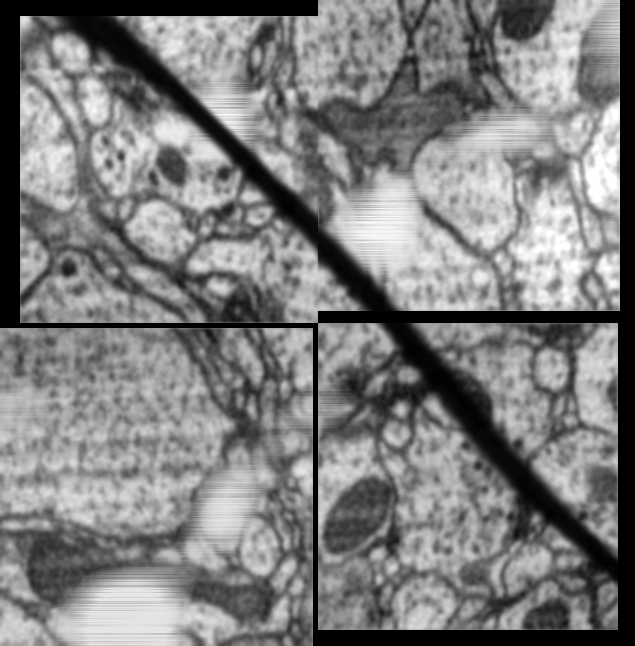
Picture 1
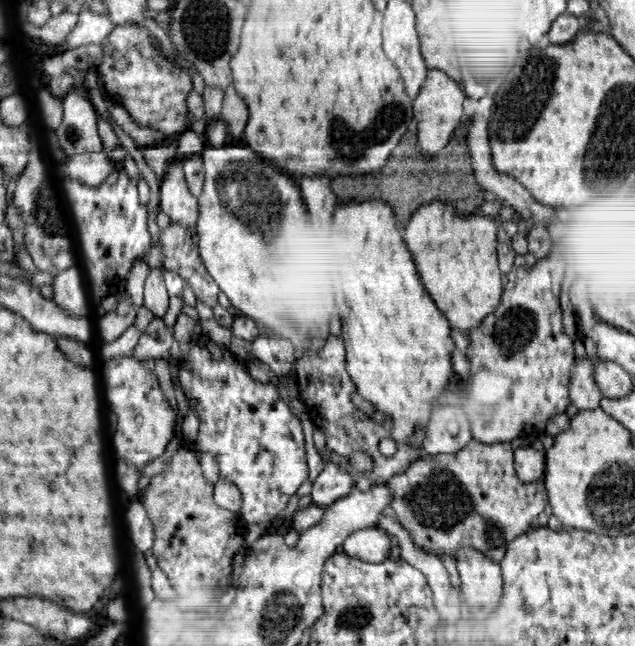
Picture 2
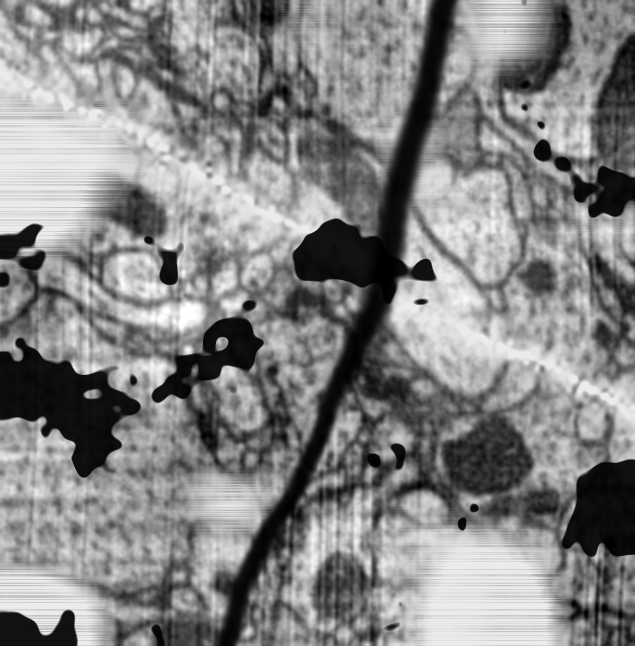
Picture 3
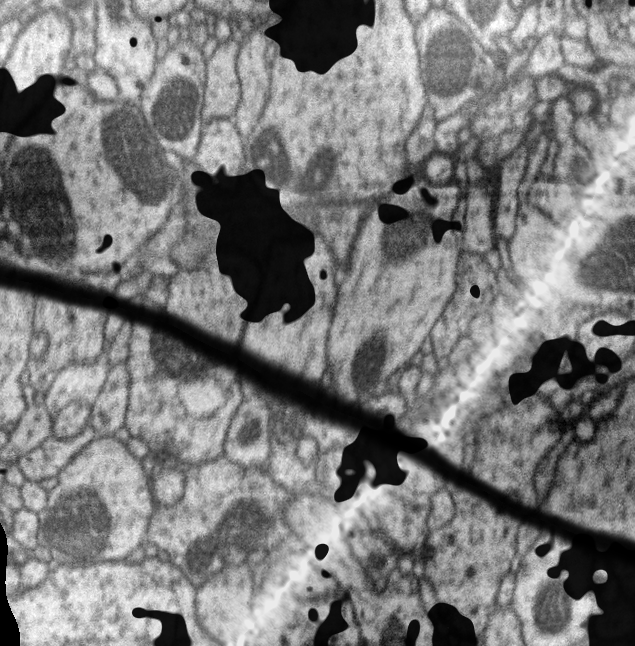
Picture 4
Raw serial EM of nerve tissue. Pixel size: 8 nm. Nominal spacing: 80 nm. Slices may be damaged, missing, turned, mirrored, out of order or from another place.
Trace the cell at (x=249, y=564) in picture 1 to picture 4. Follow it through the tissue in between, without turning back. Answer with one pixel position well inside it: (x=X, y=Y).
(x=501, y=638)

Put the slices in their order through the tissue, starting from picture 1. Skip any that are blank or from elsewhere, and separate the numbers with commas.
1, 3, 2, 4

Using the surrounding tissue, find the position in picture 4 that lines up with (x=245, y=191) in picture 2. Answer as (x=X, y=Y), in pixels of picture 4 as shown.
(x=406, y=232)

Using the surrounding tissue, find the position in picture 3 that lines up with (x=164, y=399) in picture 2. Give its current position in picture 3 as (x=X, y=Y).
(x=259, y=375)

